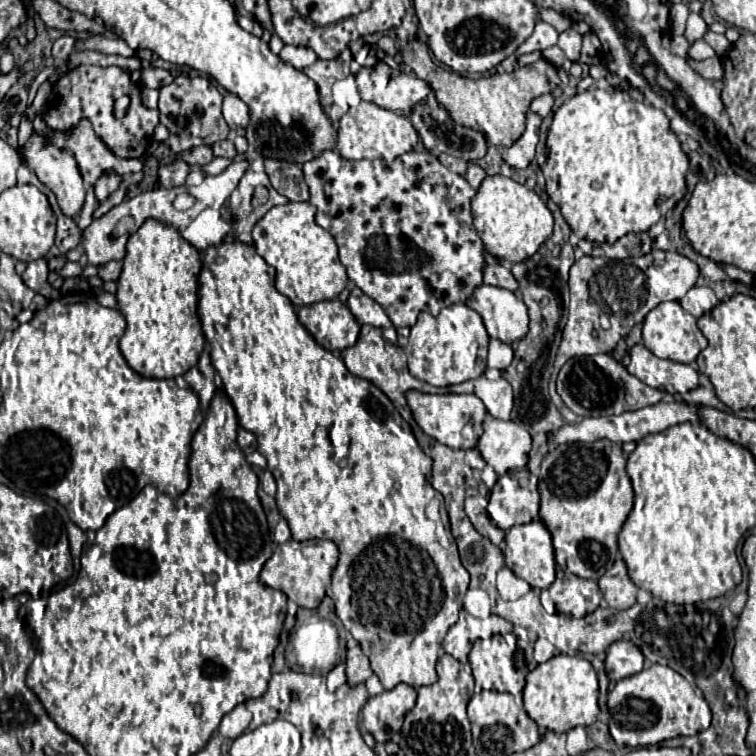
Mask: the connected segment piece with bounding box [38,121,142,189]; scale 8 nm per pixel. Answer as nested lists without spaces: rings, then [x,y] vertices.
[[[82,121],[78,129],[72,129],[70,133],[52,133],[52,131],[40,131],[38,135],[46,137],[50,143],[58,147],[66,147],[74,153],[78,169],[82,173],[82,179],[86,183],[86,189],[90,189],[100,175],[104,173],[116,173],[116,175],[128,175],[142,171],[142,161],[122,161],[102,145],[102,139],[96,137],[96,133],[90,129],[88,121]]]

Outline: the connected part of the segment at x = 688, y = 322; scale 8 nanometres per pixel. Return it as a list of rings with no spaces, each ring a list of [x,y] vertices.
[[[666,301],[656,305],[644,319],[642,339],[646,349],[650,349],[660,359],[672,359],[676,363],[692,363],[696,361],[698,353],[708,345],[706,337],[696,325],[696,317],[682,309],[678,301]]]

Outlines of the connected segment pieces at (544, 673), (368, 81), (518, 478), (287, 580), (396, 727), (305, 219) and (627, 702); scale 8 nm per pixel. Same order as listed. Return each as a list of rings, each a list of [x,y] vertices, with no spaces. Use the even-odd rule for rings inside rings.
[[[556,655],[540,663],[526,677],[524,709],[536,721],[541,736],[548,730],[566,733],[578,725],[588,727],[598,719],[598,677],[594,667],[580,655]]]
[[[378,63],[372,69],[360,69],[356,83],[364,101],[402,113],[404,117],[412,117],[416,105],[426,103],[432,93],[432,87],[426,81],[394,71],[386,63]]]
[[[512,471],[502,475],[490,491],[488,513],[492,521],[508,531],[514,525],[524,525],[538,519],[540,495],[538,479],[530,471]]]
[[[310,539],[310,541],[286,541],[278,545],[274,555],[264,563],[260,573],[260,581],[272,589],[280,589],[288,595],[296,605],[306,609],[316,609],[326,595],[326,587],[330,583],[330,575],[338,563],[338,547],[334,541],[326,539]]]
[[[400,683],[392,691],[384,691],[366,701],[360,711],[360,727],[368,731],[376,743],[388,743],[400,731],[406,713],[414,705],[414,687]]]
[[[312,203],[278,205],[272,207],[252,231],[256,251],[276,269],[276,289],[288,297],[294,307],[338,299],[340,291],[348,285],[346,269],[338,259],[338,245],[334,237],[314,221],[314,215],[316,207]]]
[[[652,665],[634,677],[618,681],[608,693],[608,707],[610,735],[618,747],[646,747],[680,735],[698,735],[710,727],[712,719],[706,699],[698,697],[694,685],[666,665]]]

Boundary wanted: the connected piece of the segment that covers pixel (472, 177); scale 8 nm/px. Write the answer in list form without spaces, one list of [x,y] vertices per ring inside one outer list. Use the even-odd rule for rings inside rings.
[[[470,163],[468,165],[468,171],[466,171],[466,181],[474,187],[474,189],[478,189],[480,185],[482,185],[482,181],[486,179],[486,171],[480,167],[480,165],[476,165],[476,163]]]

